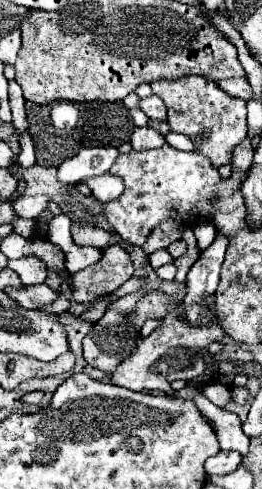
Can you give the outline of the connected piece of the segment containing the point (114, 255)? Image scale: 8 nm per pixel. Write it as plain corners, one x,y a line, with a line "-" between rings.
110,246
96,264
74,274
74,300
78,304
94,302
96,298
120,288
132,272
134,268
128,252
120,246

